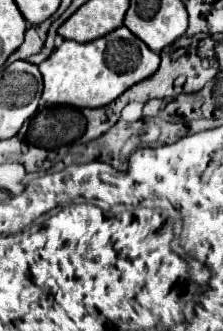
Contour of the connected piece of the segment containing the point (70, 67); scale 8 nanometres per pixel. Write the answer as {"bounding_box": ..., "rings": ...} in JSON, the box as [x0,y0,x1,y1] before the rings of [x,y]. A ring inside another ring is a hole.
{"bounding_box":[39,26,159,108],"rings":[[[125,26],[89,44],[65,40],[45,62],[39,64],[43,74],[43,100],[47,104],[69,104],[75,108],[101,108],[119,98],[133,84],[153,76],[159,68],[159,54],[149,50]]]}

